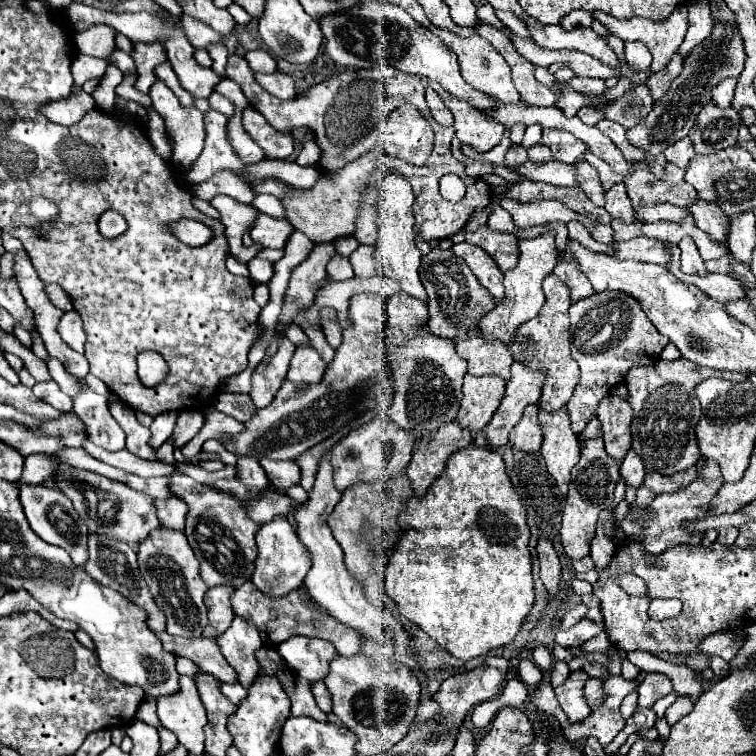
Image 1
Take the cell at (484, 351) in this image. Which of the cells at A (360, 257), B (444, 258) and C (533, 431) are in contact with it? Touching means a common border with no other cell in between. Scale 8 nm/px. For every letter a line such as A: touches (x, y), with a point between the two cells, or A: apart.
A: apart
B: touches (467, 333)
C: apart

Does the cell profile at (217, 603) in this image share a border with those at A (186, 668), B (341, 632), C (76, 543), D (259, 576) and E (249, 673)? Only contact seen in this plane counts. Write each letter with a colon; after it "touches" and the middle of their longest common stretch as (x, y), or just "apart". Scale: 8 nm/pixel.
A: apart
B: touches (231, 602)
C: apart
D: apart
E: touches (226, 629)

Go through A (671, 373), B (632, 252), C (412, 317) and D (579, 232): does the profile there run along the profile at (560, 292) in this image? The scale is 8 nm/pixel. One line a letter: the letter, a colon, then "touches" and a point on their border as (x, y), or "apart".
A: apart
B: apart
C: apart
D: apart

